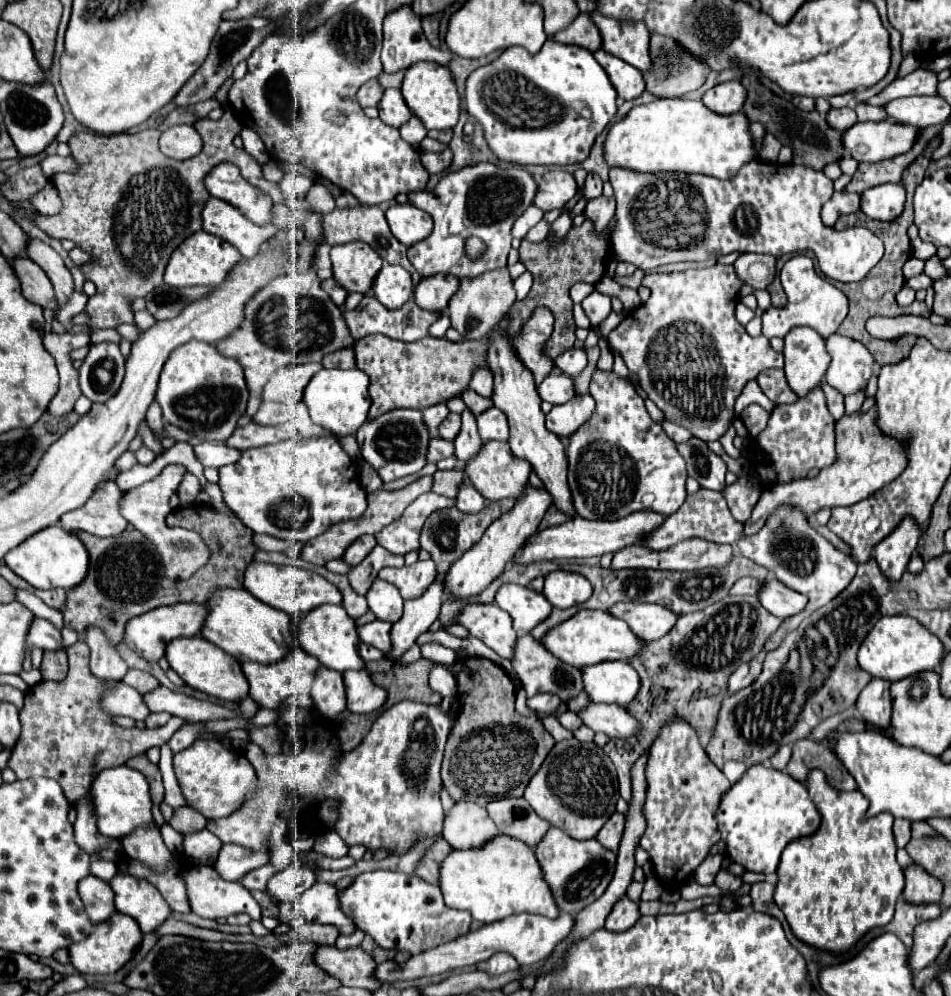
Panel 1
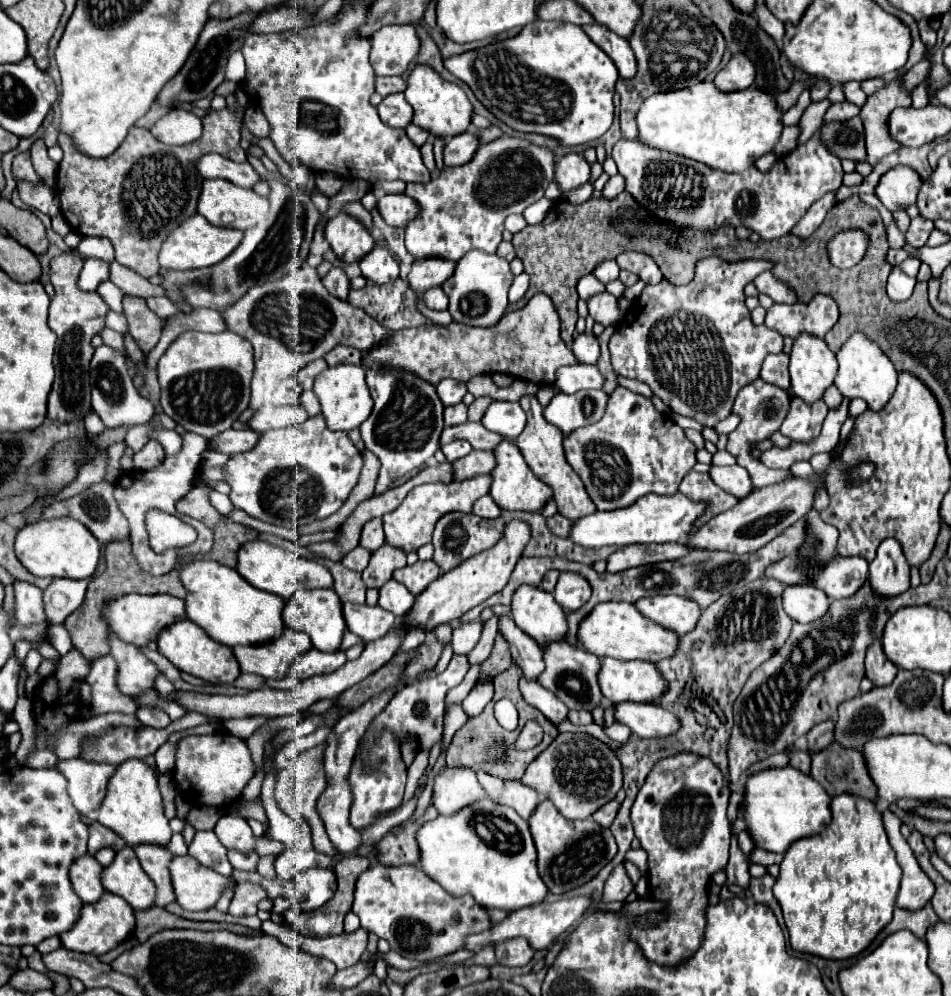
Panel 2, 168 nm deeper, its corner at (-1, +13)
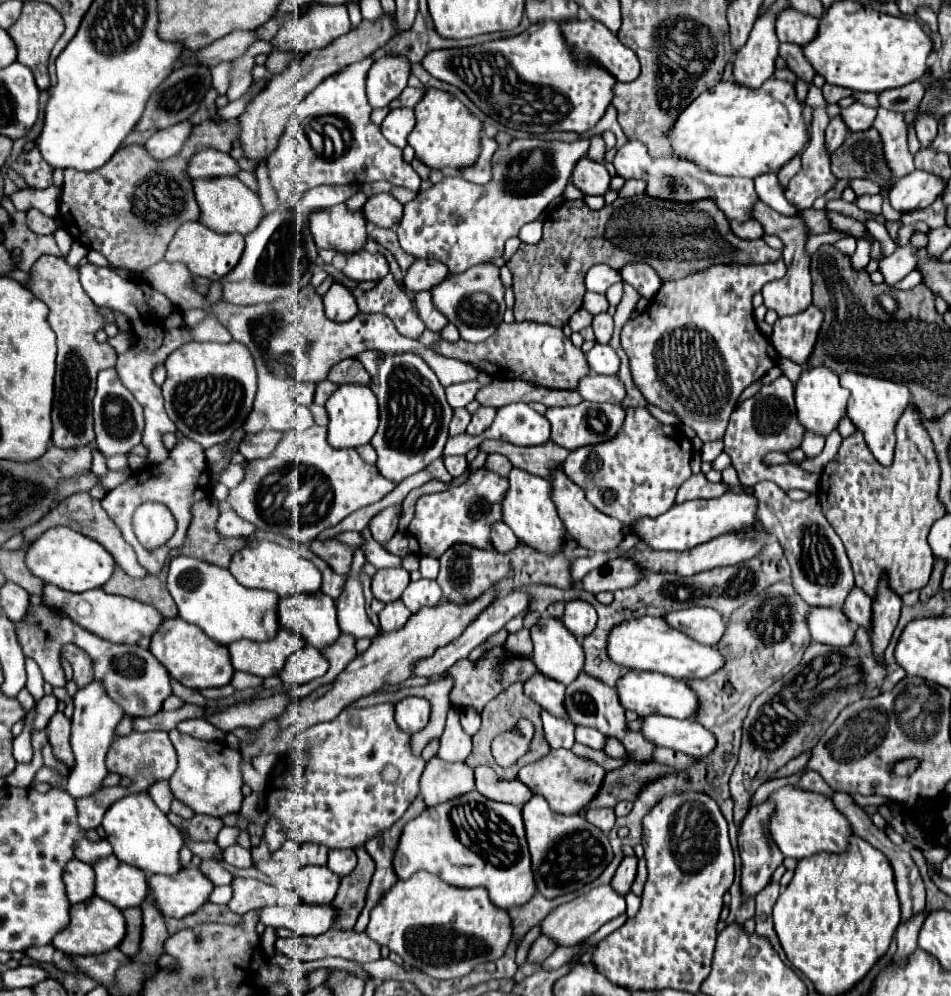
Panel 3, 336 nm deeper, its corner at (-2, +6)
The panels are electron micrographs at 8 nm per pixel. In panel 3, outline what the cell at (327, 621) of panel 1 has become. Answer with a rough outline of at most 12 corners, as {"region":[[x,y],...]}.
{"region":[[329,595],[279,599],[279,625],[315,649],[341,635]]}

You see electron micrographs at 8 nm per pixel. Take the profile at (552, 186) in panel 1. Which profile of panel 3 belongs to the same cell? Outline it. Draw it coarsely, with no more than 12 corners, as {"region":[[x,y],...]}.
{"region":[[577,161],[571,183],[585,195],[605,195],[611,175],[603,163]]}

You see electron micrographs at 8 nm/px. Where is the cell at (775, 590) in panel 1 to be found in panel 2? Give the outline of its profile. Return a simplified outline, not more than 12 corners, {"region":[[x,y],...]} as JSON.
{"region":[[786,586],[784,610],[794,622],[820,620],[828,596],[816,586]]}

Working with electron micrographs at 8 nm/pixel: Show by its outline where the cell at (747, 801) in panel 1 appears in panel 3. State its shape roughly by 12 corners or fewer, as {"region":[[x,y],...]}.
{"region":[[785,785],[769,795],[769,835],[785,857],[847,849],[829,797]]}

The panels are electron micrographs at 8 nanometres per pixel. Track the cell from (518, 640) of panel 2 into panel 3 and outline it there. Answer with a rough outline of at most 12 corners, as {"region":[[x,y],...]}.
{"region":[[537,671],[525,681],[527,697],[567,719],[565,685]]}

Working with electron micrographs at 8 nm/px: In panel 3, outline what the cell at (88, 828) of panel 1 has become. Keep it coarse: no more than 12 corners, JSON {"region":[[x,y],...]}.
{"region":[[99,681],[75,695],[67,791],[91,797],[123,709]]}

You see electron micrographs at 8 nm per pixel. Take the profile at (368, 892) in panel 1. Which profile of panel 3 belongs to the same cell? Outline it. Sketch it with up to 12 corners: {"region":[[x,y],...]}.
{"region":[[399,879],[365,933],[435,979],[499,959],[507,911],[483,887]]}

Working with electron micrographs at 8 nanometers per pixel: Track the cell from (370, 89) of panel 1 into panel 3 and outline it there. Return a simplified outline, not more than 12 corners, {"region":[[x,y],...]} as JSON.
{"region":[[405,87],[397,99],[389,103],[395,107],[415,107],[425,89]]}

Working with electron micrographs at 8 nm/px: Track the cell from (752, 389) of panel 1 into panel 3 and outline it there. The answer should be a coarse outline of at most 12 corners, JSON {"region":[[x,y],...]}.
{"region":[[783,375],[741,401],[725,431],[739,481],[785,493],[819,489],[795,463],[765,465],[799,447],[803,427]]}

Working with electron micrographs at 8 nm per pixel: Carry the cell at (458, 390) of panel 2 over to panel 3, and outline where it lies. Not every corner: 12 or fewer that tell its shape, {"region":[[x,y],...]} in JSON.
{"region":[[489,375],[475,381],[445,387],[447,403],[457,409],[475,399],[479,387],[489,383]]}

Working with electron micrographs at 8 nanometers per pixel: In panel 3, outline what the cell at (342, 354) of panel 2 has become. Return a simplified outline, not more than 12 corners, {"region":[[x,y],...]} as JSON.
{"region":[[357,359],[331,367],[329,381],[367,385],[369,373]]}

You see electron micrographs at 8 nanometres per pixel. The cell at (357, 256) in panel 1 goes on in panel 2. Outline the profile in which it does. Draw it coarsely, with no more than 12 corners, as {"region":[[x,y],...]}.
{"region":[[350,214],[324,224],[324,238],[348,264],[364,258],[374,236]]}

